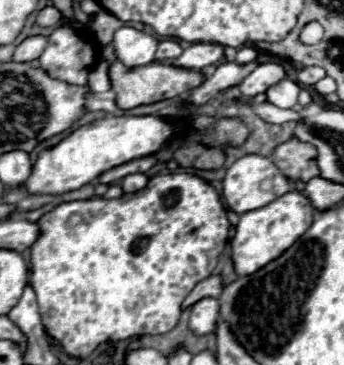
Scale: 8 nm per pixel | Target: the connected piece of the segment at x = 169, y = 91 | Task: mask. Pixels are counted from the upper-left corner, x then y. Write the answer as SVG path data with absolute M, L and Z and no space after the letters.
M114 60L110 64L108 76L110 76L112 92L116 94L116 104L122 110L130 110L130 108L136 108L140 104L152 104L152 102L176 98L176 96L180 96L184 92L190 92L192 88L200 86L202 80L204 80L204 74L202 72L176 68L172 64L152 62L152 64L146 64L146 66L138 66L138 68L126 68L126 66L122 66L120 60Z

